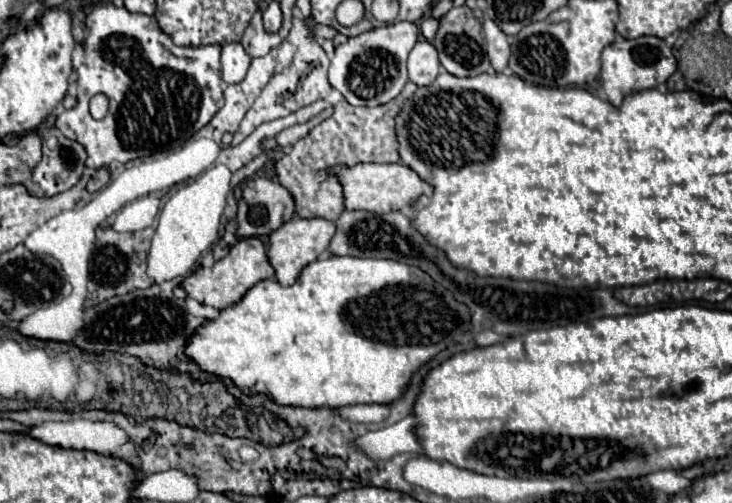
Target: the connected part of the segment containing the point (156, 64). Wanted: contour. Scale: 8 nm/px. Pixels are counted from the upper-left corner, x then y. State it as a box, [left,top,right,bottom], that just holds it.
[56,3,224,169]

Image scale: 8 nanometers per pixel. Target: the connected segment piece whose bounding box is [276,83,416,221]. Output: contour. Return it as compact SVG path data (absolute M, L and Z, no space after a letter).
M408 83L404 91L390 103L378 107L354 107L348 101L342 101L334 107L334 115L326 119L322 125L312 129L308 137L300 139L278 163L276 175L278 183L288 189L294 199L296 215L298 217L322 217L328 221L336 221L344 211L344 197L342 187L338 185L336 177L326 177L326 167L344 163L398 163L398 143L394 137L394 117L398 109L410 93L414 93L416 85Z

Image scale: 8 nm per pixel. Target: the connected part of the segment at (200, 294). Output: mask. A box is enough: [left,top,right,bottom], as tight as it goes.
[180,237,274,309]

